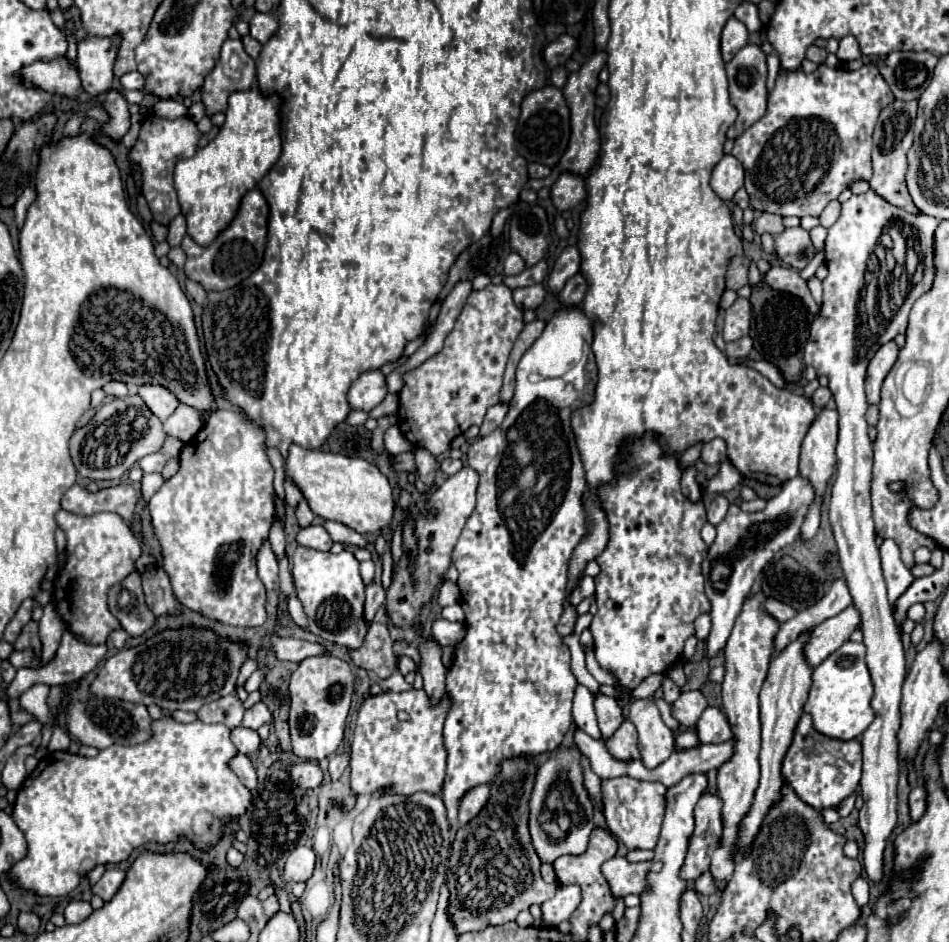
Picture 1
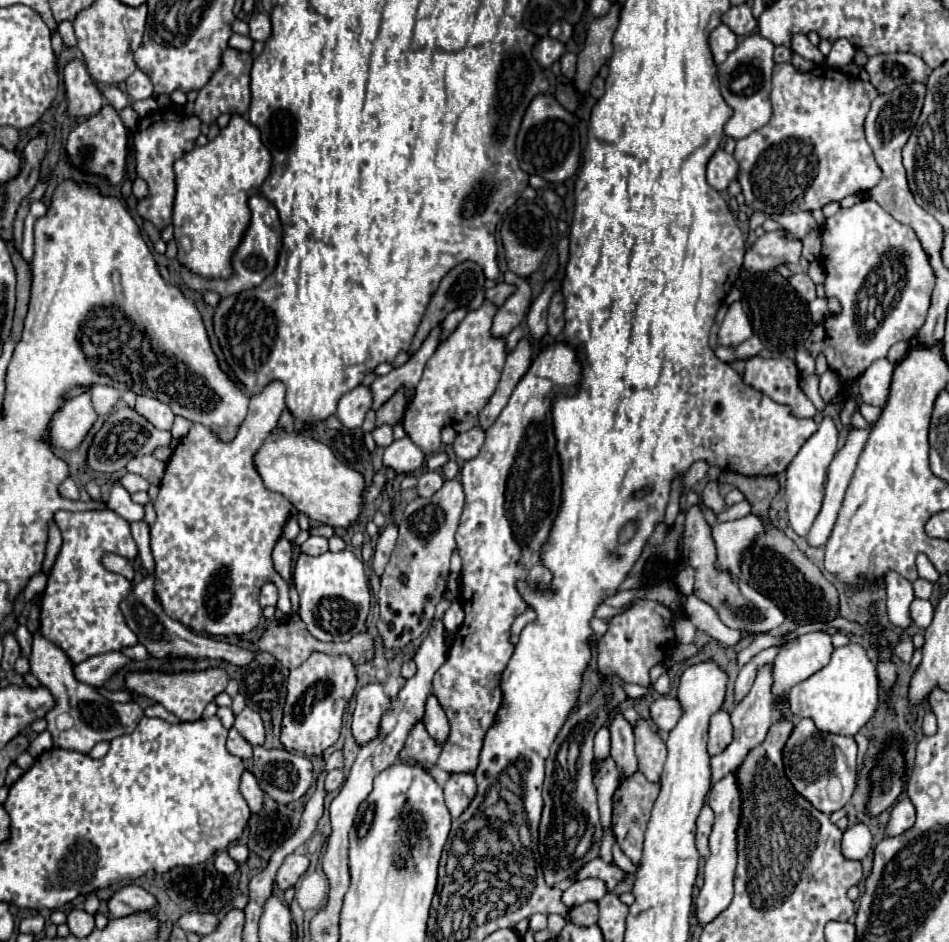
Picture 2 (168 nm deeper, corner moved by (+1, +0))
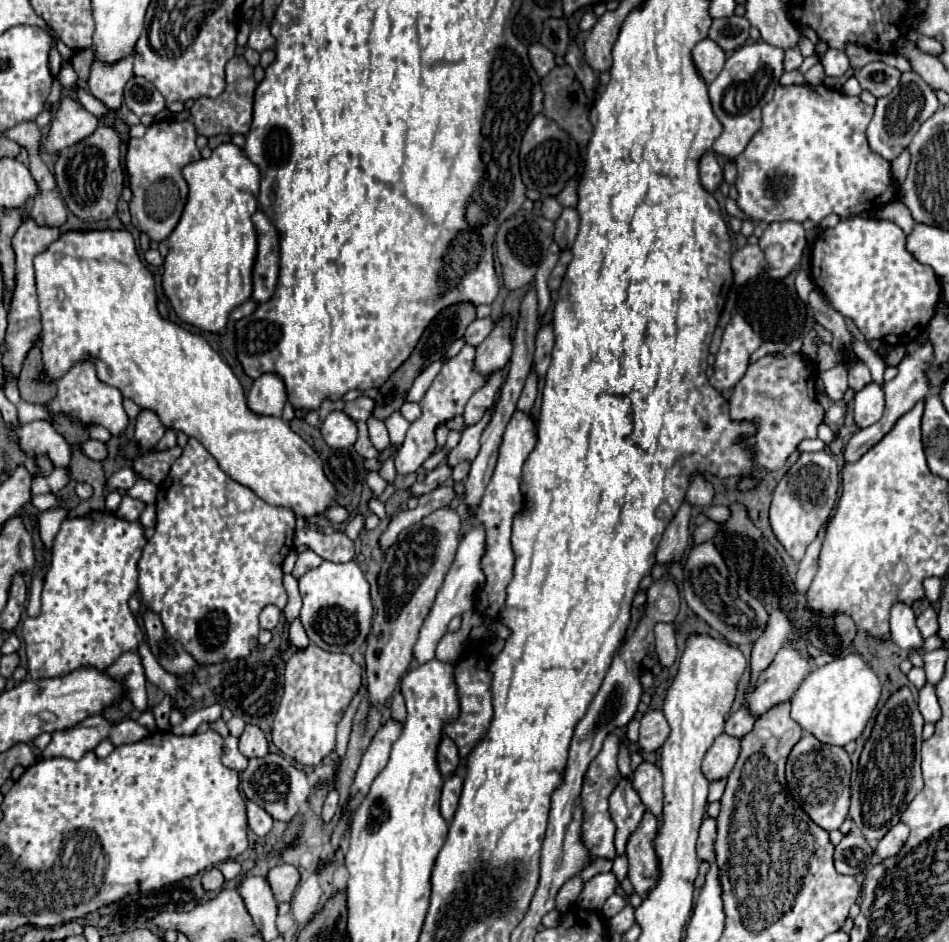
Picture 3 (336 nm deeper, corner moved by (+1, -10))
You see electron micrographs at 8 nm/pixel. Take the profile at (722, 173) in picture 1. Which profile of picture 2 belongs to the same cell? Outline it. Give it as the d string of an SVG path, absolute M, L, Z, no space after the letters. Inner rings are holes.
M717 149L707 163L707 183L717 191L725 191L729 181L737 177L737 171L739 165L733 155L725 153L723 149Z

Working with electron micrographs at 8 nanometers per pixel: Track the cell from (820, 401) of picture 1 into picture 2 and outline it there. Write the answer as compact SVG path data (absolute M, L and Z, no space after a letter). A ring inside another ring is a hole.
M827 369L823 375L821 375L821 397L829 403L839 391L841 391L841 381L837 377L837 373L833 373L833 369Z

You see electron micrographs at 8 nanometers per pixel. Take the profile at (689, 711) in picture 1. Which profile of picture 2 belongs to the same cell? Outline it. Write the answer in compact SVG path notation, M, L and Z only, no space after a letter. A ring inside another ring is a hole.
M663 695L663 697L657 697L651 707L649 707L649 713L651 713L651 719L653 723L661 729L661 731L671 731L679 717L681 717L681 705L677 703L677 699L673 699L671 695Z

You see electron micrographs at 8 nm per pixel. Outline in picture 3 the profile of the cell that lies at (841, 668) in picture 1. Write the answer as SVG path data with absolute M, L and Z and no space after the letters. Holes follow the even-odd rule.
M851 653L811 671L811 675L791 697L791 717L803 731L813 733L821 743L843 747L863 733L879 703L879 697L881 685L877 675L859 653Z

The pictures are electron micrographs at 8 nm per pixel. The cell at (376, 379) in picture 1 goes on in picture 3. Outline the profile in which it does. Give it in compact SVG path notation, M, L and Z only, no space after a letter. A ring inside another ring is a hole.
M331 411L323 425L321 425L321 435L327 441L329 447L333 449L343 449L355 443L357 439L357 425L355 419L351 419L343 411Z

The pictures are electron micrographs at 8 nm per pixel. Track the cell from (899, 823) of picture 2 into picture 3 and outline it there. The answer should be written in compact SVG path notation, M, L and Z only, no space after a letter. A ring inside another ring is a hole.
M897 823L897 825L891 827L891 829L887 831L887 835L879 841L879 845L877 845L877 855L879 855L881 859L887 859L887 857L897 855L897 851L905 845L907 837L909 837L909 827L907 827L905 823Z

